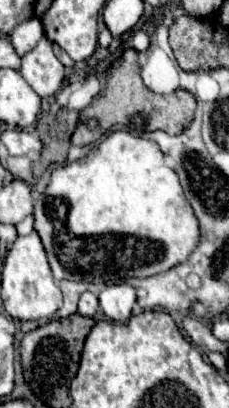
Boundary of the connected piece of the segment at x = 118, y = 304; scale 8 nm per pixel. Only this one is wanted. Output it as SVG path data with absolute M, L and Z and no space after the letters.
M128 283L110 285L100 293L100 307L110 321L126 323L132 315L132 307L136 303L136 289Z

